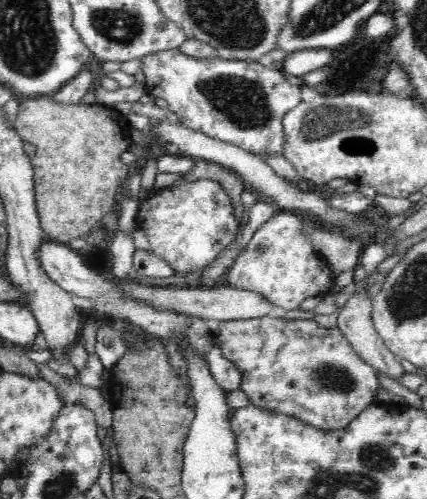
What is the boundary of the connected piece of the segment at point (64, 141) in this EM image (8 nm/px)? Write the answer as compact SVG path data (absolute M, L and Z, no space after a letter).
M51 97L21 101L18 115L17 133L36 147L31 158L34 199L47 239L64 245L74 238L85 239L90 231L98 227L102 216L112 209L116 193L127 182L128 165L120 160L120 154L128 151L133 143L127 118L115 108L91 99L66 106L56 103Z

